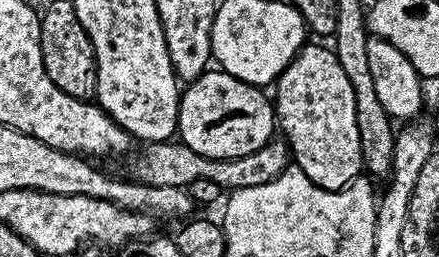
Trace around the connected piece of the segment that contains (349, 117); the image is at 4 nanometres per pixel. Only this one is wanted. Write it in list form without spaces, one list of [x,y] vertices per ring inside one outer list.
[[[305,43],[275,80],[274,111],[295,167],[301,168],[306,178],[319,188],[337,192],[361,175],[364,159],[360,153],[350,78],[342,71],[342,62],[338,62],[335,51],[320,44],[323,43]]]

